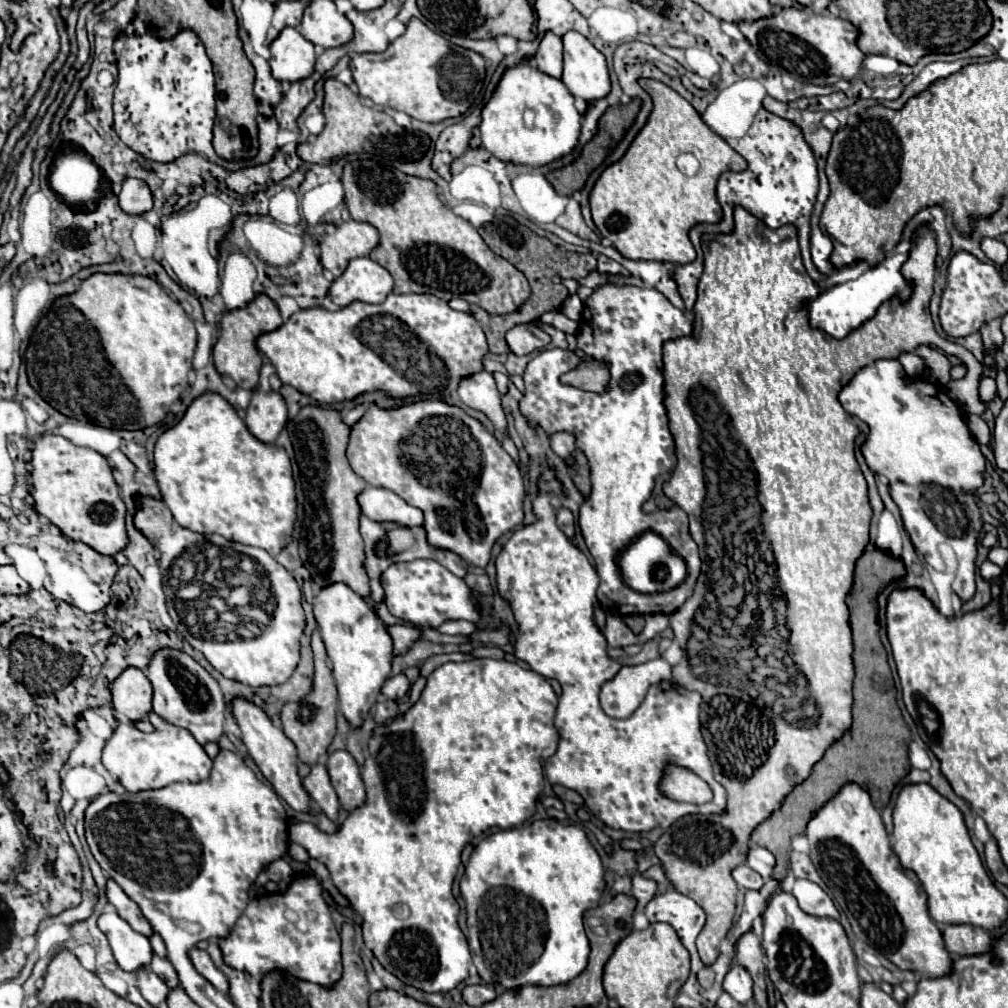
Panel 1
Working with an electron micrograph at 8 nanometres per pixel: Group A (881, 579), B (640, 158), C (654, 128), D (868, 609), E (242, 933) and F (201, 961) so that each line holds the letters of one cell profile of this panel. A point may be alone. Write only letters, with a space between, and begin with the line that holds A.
A D
B C
E
F

